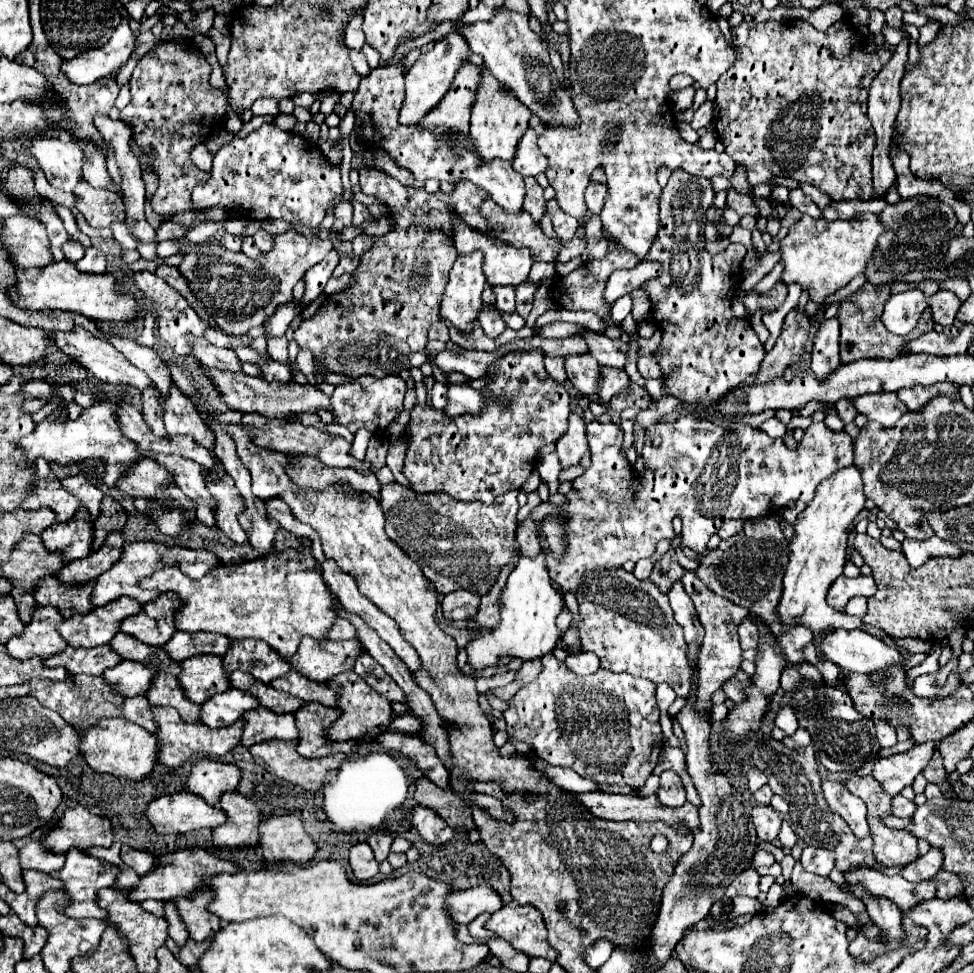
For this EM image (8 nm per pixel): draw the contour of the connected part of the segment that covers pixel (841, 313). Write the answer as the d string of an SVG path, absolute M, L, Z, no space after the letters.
M864 284L856 294L852 294L850 300L844 300L840 310L838 310L838 320L840 320L840 362L842 364L848 364L848 362L854 362L854 360L862 360L862 358L896 358L896 356L902 356L906 354L904 348L908 344L908 340L920 336L922 332L926 332L924 328L920 330L914 330L910 336L894 336L890 334L880 316L882 316L882 308L888 300L890 292L888 292L888 286L884 288L872 288L872 284Z

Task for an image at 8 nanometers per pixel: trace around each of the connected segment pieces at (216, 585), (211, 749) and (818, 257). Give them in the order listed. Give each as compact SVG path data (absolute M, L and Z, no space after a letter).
M284 550L284 552L270 552L268 556L258 556L244 564L226 564L208 572L202 580L192 580L180 572L180 568L162 568L140 580L142 588L158 588L160 592L176 592L184 606L176 612L176 628L186 632L218 632L236 640L244 638L260 638L268 642L280 656L290 658L294 656L300 640L310 636L314 640L324 640L338 618L336 612L340 610L338 598L332 594L328 584L322 578L322 566L312 556L310 550Z
M152 708L154 712L154 720L158 724L158 742L160 742L160 762L172 768L182 766L186 760L190 760L192 756L222 756L226 752L230 752L232 748L236 748L240 744L240 736L244 732L244 722L238 720L232 726L220 728L220 730L212 730L206 724L188 724L184 720L180 720L180 714L174 708Z
M802 214L800 222L790 226L788 236L780 242L780 252L782 252L780 260L784 262L782 282L784 284L798 282L804 290L810 290L810 298L816 304L822 304L824 298L828 298L836 290L844 288L852 278L864 274L864 268L866 268L868 260L872 258L872 252L876 250L878 238L882 234L884 234L884 224L880 222L880 218L876 214L862 214L862 216L855 216L852 220L834 220L834 222L828 222L824 218L816 220L816 218L810 218L806 214Z

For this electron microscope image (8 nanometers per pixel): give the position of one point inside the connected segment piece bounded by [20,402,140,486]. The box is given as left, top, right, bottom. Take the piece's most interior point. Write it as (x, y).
(96, 433)

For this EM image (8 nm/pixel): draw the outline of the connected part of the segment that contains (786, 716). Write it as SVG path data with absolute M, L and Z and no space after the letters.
M784 706L776 718L776 726L782 728L788 736L794 734L798 730L798 722L796 722L796 716L794 716L794 710L790 706Z

